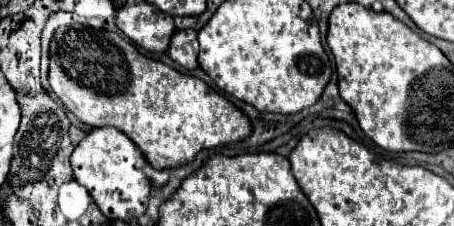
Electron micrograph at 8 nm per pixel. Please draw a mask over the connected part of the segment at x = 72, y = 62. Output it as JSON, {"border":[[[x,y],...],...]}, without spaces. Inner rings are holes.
{"border":[[[76,24],[72,28],[58,28],[50,40],[48,82],[54,94],[64,104],[64,108],[70,110],[80,122],[92,128],[100,126],[118,128],[142,150],[148,164],[154,166],[156,170],[186,164],[202,148],[216,148],[228,142],[238,142],[252,134],[248,116],[244,116],[222,94],[214,90],[210,92],[208,84],[204,84],[200,78],[180,74],[178,70],[162,62],[142,56],[130,40],[122,38],[116,32],[108,32],[106,38],[106,32],[102,28],[96,30],[90,26],[90,40],[88,40],[88,26],[84,24]]]}

